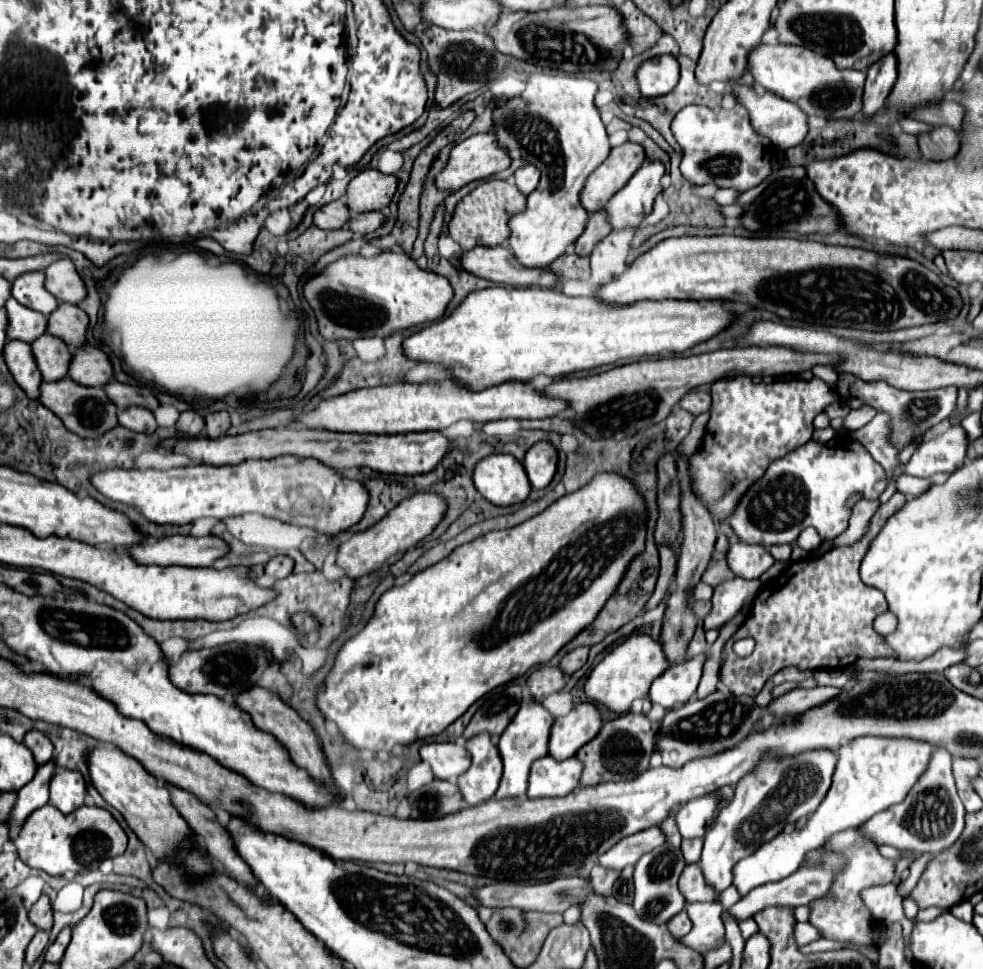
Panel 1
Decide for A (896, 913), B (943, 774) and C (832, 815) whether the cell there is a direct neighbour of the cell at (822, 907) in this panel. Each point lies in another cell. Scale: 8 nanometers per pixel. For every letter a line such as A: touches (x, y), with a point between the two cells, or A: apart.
A: touches (864, 902)
B: touches (871, 840)
C: touches (839, 832)

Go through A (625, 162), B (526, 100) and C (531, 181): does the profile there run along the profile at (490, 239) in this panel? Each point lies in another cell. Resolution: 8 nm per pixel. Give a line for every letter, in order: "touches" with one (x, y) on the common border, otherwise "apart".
A: apart
B: touches (510, 216)
C: touches (518, 188)

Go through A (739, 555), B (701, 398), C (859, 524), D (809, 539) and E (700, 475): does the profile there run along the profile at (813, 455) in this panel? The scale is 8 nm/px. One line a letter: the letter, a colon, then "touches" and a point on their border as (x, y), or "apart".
A: touches (752, 543)
B: apart
C: touches (847, 525)
D: touches (808, 527)
E: touches (762, 474)

